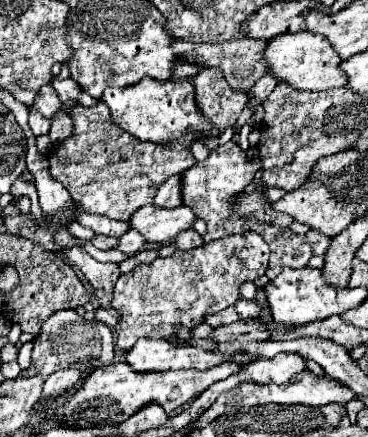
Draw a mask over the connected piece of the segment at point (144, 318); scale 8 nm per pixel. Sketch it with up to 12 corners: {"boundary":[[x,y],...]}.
{"boundary":[[245,231],[141,263],[115,283],[119,349],[173,337],[265,275]]}

